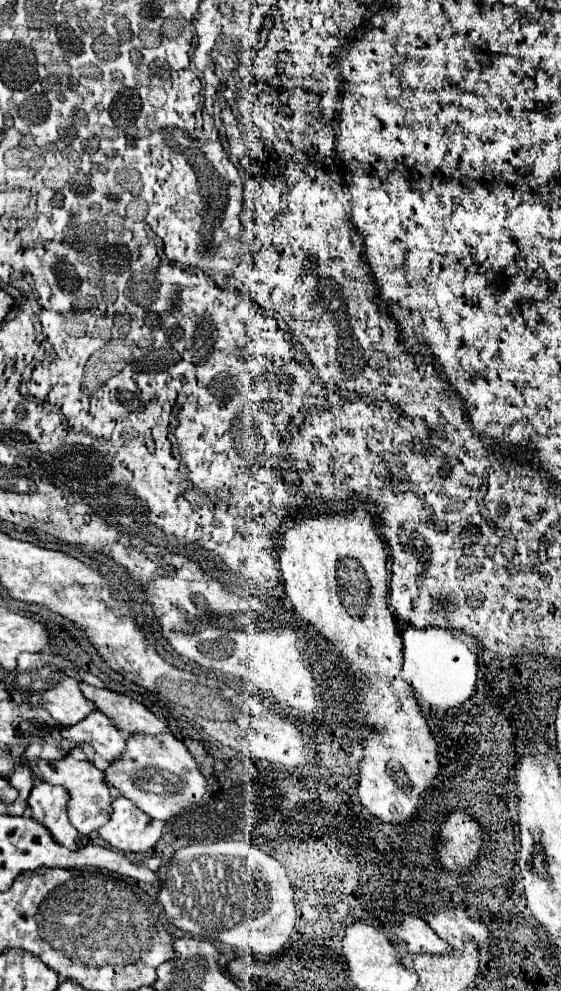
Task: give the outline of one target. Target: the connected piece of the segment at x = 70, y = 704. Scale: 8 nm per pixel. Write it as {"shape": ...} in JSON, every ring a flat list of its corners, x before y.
{"shape":[[22,653,18,657,18,665,12,673,6,675,4,685,16,703,30,703,30,705,42,705,60,725,70,727,82,721,82,717,88,717,94,711,94,705,82,697,82,691,78,687,76,679,78,667,60,655,50,653]]}

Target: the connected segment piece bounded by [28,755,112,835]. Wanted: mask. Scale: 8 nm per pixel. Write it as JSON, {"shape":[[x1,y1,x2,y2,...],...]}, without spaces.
{"shape":[[68,755,68,757,64,757,56,763,54,761,44,761,44,759,30,759,28,767,30,767,36,781,46,781,50,785,66,787,66,791,70,795,70,799,66,803,68,805,68,819,80,835,90,835,92,831,100,829,110,819,110,813,112,813,110,787,104,781,104,773,98,771,86,759,76,759,72,755]]}

